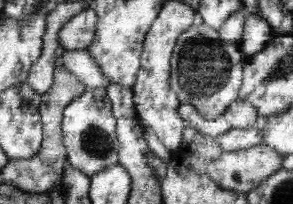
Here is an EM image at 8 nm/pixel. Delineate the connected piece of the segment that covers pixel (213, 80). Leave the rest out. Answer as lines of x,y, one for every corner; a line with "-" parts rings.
199,21
177,39
171,57
170,85
181,103
189,103
206,119
217,119
239,98
245,59
237,45
223,41
218,30

